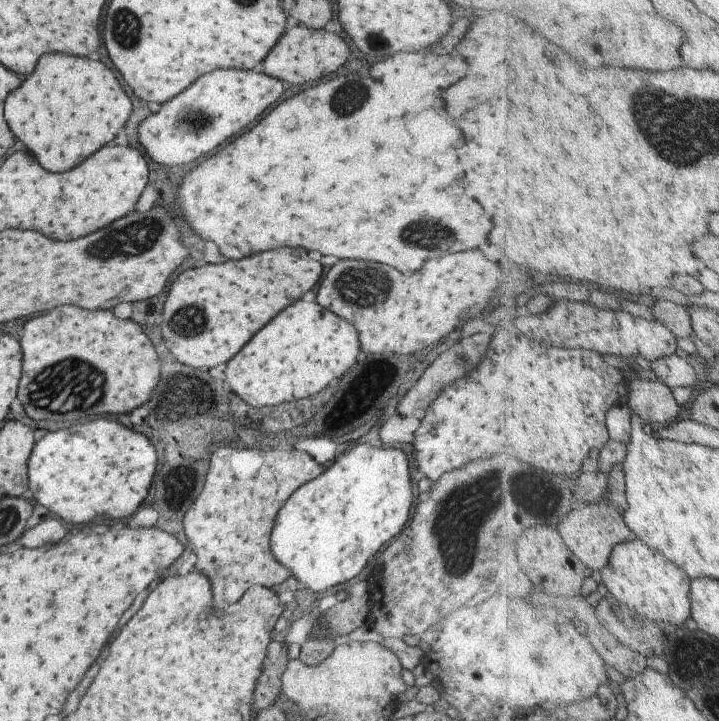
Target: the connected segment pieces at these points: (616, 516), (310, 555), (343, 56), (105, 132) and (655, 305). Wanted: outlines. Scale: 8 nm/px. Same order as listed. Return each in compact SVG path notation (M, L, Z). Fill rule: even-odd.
M609 502L576 506L560 522L558 531L575 556L583 561L590 571L599 570L600 572L603 572L610 563L612 552L618 545L635 538L635 534L631 532L631 528L623 518L623 513Z
M355 444L321 476L289 496L277 514L269 546L275 560L289 568L299 587L323 592L351 580L385 542L399 534L413 500L409 459L394 445Z
M295 25L284 29L279 40L271 48L271 52L265 55L263 62L263 74L273 76L285 84L301 86L311 80L325 78L333 74L339 66L343 66L349 56L347 44L337 34L324 31L324 29L312 29L303 25Z
M63 54L41 56L29 78L5 100L5 120L11 132L47 172L65 172L83 162L117 134L129 114L129 98L101 62Z
M656 297L652 299L651 309L655 319L671 330L677 338L694 336L689 304L680 306Z

